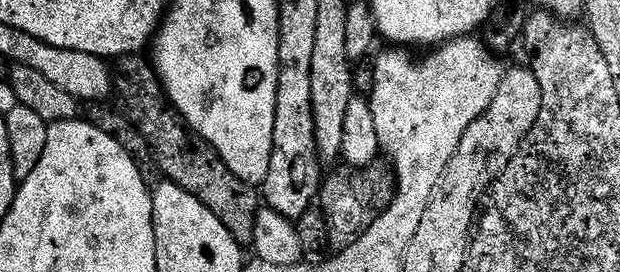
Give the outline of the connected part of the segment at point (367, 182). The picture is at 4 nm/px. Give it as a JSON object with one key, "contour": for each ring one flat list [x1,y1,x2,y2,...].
{"contour":[[374,165,363,167,352,172,333,171,324,176,319,206,325,212,325,225,327,228,327,243,330,248,344,249,359,241,375,225,375,221,391,205,397,192,397,180,394,172,388,166]]}

